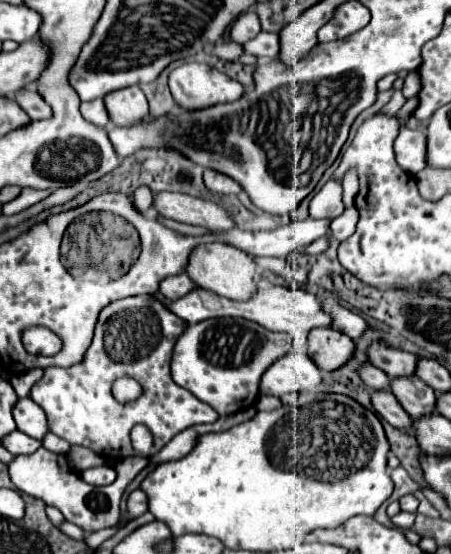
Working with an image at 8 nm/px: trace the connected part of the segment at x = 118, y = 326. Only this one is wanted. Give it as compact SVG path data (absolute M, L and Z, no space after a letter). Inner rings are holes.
M137 295L137 297L127 297L127 299L121 299L121 301L115 301L101 311L99 323L95 327L93 343L87 349L83 361L79 365L71 365L69 369L47 367L45 375L33 385L29 397L39 407L45 409L51 431L57 437L69 441L71 445L81 445L81 447L93 449L99 455L105 455L107 459L121 461L121 459L133 455L131 429L137 423L143 423L151 431L153 451L157 451L157 449L165 447L177 433L185 431L187 427L199 425L199 423L213 423L219 417L215 413L215 409L211 409L207 403L199 401L187 389L183 389L183 387L179 387L171 381L169 363L171 363L173 345L181 337L185 327L187 327L187 323L183 319L175 317L175 313L171 313L153 295ZM121 377L131 377L131 379L139 381L139 385L143 387L141 397L137 397L135 401L127 401L127 403L115 401L115 397L111 393L111 387Z

